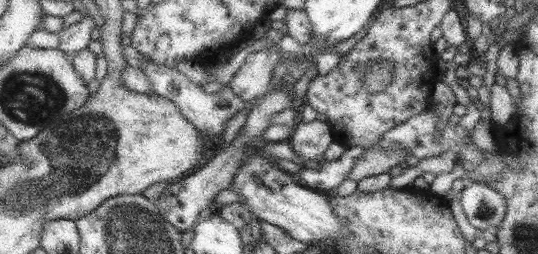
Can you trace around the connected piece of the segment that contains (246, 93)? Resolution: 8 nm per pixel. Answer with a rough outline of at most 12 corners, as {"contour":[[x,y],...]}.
{"contour":[[276,46],[247,54],[229,80],[241,101],[269,93]]}

